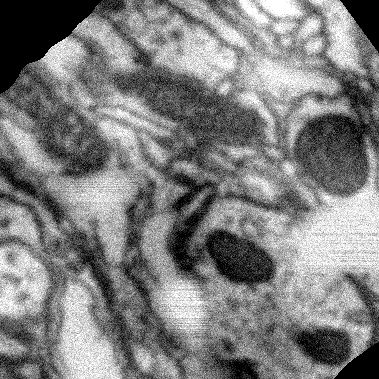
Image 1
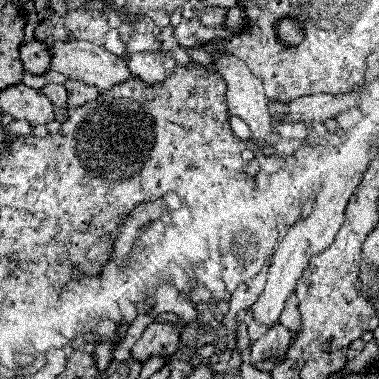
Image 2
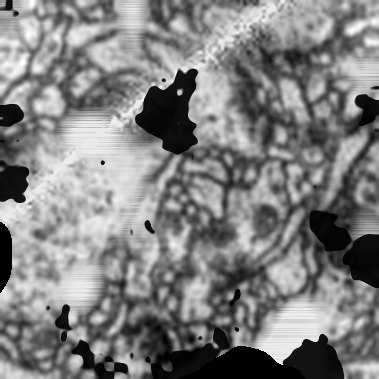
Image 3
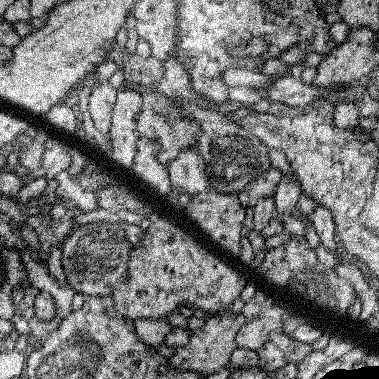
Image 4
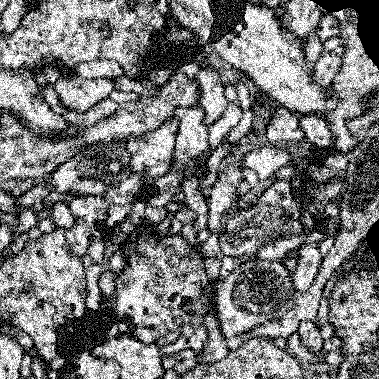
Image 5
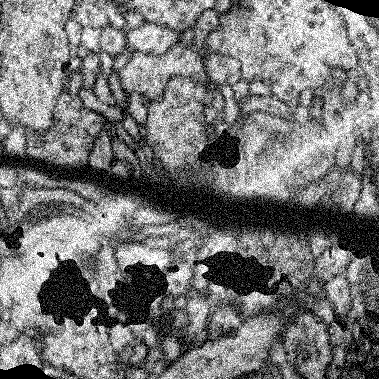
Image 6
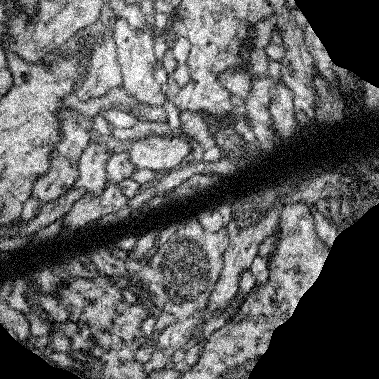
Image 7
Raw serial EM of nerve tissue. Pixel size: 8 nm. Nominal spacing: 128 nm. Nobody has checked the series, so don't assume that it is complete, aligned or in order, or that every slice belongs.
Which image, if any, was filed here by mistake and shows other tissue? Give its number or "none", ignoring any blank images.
1

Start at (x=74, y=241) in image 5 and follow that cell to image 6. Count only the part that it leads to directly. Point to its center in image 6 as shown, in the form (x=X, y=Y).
(x=100, y=154)

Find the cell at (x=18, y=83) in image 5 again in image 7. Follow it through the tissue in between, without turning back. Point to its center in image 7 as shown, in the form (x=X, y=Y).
(x=135, y=57)

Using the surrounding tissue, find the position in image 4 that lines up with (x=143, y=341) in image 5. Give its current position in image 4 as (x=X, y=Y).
(x=213, y=307)

